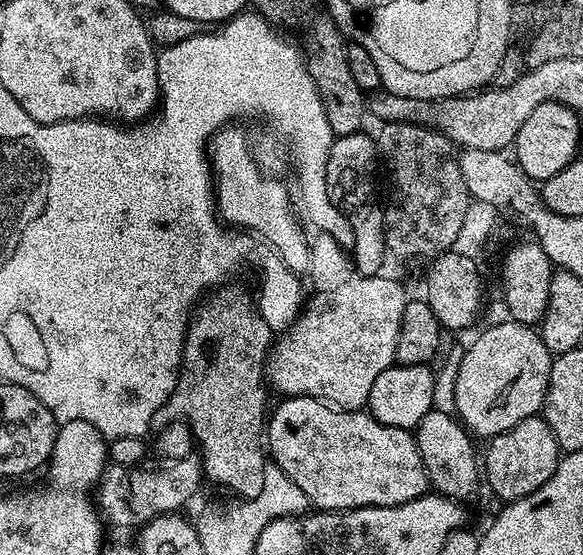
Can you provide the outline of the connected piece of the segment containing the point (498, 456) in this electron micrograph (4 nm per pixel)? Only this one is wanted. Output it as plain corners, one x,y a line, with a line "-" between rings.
539,414
526,417
514,425
514,429
506,429
506,433
498,433
487,440
482,451
482,479
498,498
504,499
505,504
515,499
526,497
534,493
554,473
554,469
561,461
562,452
550,425

